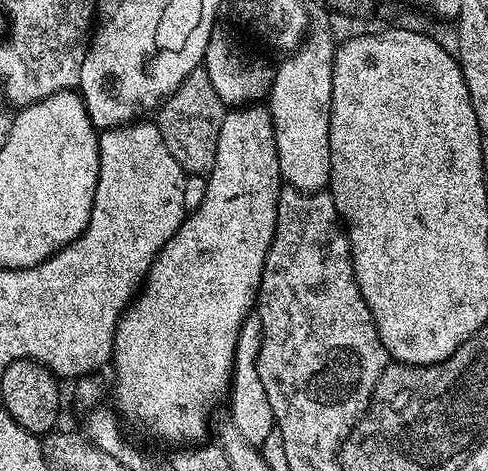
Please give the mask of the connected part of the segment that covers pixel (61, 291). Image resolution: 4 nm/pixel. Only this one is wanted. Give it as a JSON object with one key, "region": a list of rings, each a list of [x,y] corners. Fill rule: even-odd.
{"region":[[[158,122],[125,123],[122,127],[108,127],[100,134],[99,177],[89,225],[78,239],[48,257],[55,263],[55,355],[43,355],[43,335],[39,335],[38,363],[43,363],[57,377],[74,381],[81,375],[98,372],[103,369],[99,367],[112,362],[119,316],[132,302],[133,292],[144,280],[157,252],[173,233],[177,233],[189,209],[201,205],[206,188],[204,176],[187,175],[185,178],[183,167],[177,165],[173,153],[165,149]]]}

